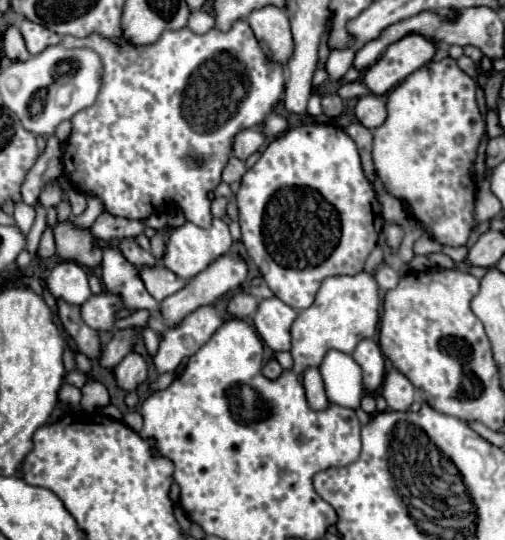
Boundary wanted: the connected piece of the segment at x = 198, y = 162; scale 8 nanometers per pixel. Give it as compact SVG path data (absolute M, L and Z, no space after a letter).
M237 21L227 33L221 33L219 29L211 29L207 31L205 35L197 35L193 33L189 27L183 27L179 31L165 31L157 43L153 45L143 45L143 47L137 47L137 45L115 45L111 39L105 39L105 37L99 37L99 35L89 35L87 39L75 39L75 37L65 37L63 39L63 47L89 47L93 51L97 51L103 59L103 81L101 81L101 91L99 91L99 97L97 101L75 113L71 123L73 123L73 131L65 143L65 149L63 149L63 173L65 177L81 191L85 193L91 193L91 195L97 195L101 197L105 209L113 215L119 215L119 217L129 217L129 219L145 219L149 213L153 211L163 211L165 207L179 207L183 213L185 213L185 219L199 225L199 227L209 227L211 225L211 211L209 211L209 205L211 205L211 199L209 199L209 193L221 183L221 169L225 167L227 159L229 159L229 153L231 153L231 143L233 143L233 137L235 133L239 133L241 129L249 129L249 127L257 127L263 123L265 115L273 109L273 105L281 99L283 95L283 73L281 73L281 65L277 61L271 61L263 49L259 47L251 27L247 21Z

